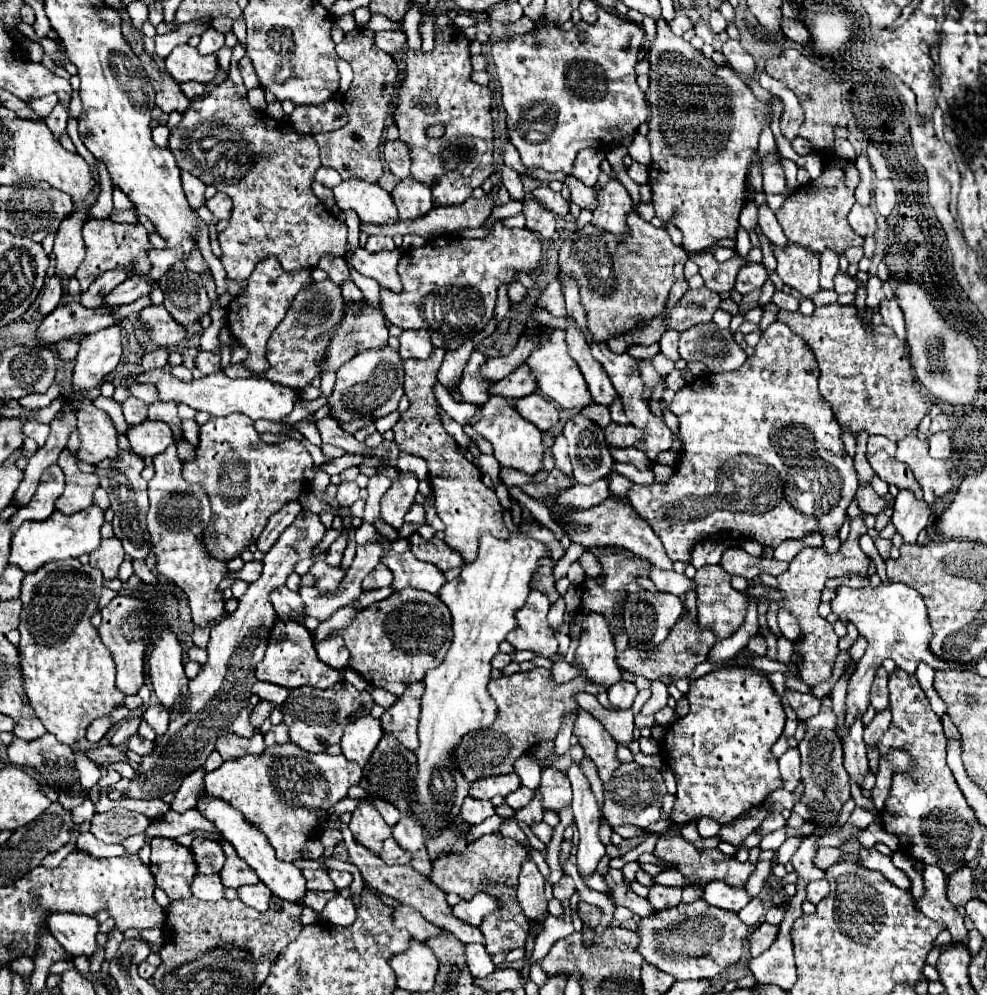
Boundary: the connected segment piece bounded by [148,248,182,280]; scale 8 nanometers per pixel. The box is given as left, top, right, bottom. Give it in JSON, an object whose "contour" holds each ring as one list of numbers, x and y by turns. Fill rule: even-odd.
{"contour":[[150,248,148,256,150,256,150,262,152,262,150,278,154,278,154,280,158,280,158,278,160,278,160,274,164,274,164,270,168,270,168,268,170,268,170,264,172,264,172,262,182,260,182,258,180,258,180,250,168,250,168,248,164,248,164,250]]}

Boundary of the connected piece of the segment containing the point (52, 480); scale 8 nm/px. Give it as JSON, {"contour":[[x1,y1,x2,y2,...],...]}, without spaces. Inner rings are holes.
{"contour":[[58,464,50,466,44,472,44,478,38,484,38,490,32,496,32,500,26,506,22,506,20,510,16,510,16,514,10,518,12,532,18,530,20,524,26,522,26,520,46,520,46,518,50,518,50,514,54,512,54,502,62,494,62,490,64,490,64,474,62,474]]}

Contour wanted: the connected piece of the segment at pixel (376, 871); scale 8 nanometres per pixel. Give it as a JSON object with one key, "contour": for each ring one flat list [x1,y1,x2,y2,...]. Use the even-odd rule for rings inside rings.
{"contour":[[342,824,340,832,342,832,344,842,346,842,346,848,348,848,348,852,350,852,352,864,360,870,362,878,366,880,366,884,368,884,372,890,378,890,380,894,392,896,392,898,400,900,402,904,410,904,412,908,416,908,416,910,424,916,424,920,432,922,434,926,442,926,442,928,454,932,464,944,468,944,468,942,482,942,482,940,484,940,482,934,480,934,480,930,478,930,476,926,468,926,466,922,460,922,458,918,452,918,452,914,448,914,450,906,448,906,448,902,446,902,446,898,444,898,444,892,442,892,436,884,432,884,430,880,426,880,424,876,416,874,416,870,414,870,410,864,404,864,404,866,388,866,388,864,384,864,384,862,380,860,380,856,372,854,370,850,364,850,364,846,356,844,354,838,352,838,352,832,348,830,346,824]]}

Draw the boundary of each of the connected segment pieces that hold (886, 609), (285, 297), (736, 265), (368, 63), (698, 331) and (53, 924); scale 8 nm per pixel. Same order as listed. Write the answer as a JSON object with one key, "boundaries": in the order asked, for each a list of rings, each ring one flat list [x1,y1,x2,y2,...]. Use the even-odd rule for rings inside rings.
{"boundaries":[[[892,582,890,586,878,586,878,588,839,586,837,590,838,596,832,600,832,612,836,612,838,616,846,616,848,622,852,622,858,628,858,632,868,640,866,654,858,660,856,672,852,674,848,682,848,694,846,694,846,704,844,704,844,726,840,730,840,740,844,740,854,720,862,716,870,706,870,686,882,660,894,658,896,666,906,670,908,674,914,674,920,662,926,662,934,670,948,670,950,664,930,652,932,628,928,622,926,606,920,594,912,590,910,586]],[[264,258,264,262,256,264,256,270,248,278,248,290,240,296,236,296,230,306,226,308,226,320,232,330,232,336,250,352,248,360,244,362,248,370,252,372,264,372,268,368,268,362,264,362,264,350,266,342,272,334,272,330,280,324,284,314,288,312,288,306,292,304,292,298,308,286,310,280,310,270,300,270,298,274,284,274,280,270,280,262,276,258]],[[752,248,746,257,737,255,725,262,716,262,710,252,690,256,690,260,698,264,700,276,704,278,706,288,710,288,712,292,730,292,734,288,736,270,740,270,742,266,748,264,747,260,761,263,762,259,763,255,760,248]],[[356,28,344,36,344,42,336,44,336,54,354,70,352,86,342,96,342,106,348,114,348,122,340,130,314,134,320,146,322,164,338,170,344,180,360,178,366,182,378,182,384,172,380,144,384,136,384,120,392,110,392,94,400,84,400,72,390,54,384,54,382,50,376,50,376,46,372,46,372,34,374,32,370,30]],[[714,322,696,324,684,330,678,348,686,362,704,362,714,374,738,370,746,360,746,354,734,342,732,332,718,328]],[[52,914,52,918,48,918,48,928,52,936,64,946,64,950,74,958,92,958,98,950,98,922,94,918,82,914]]]}

